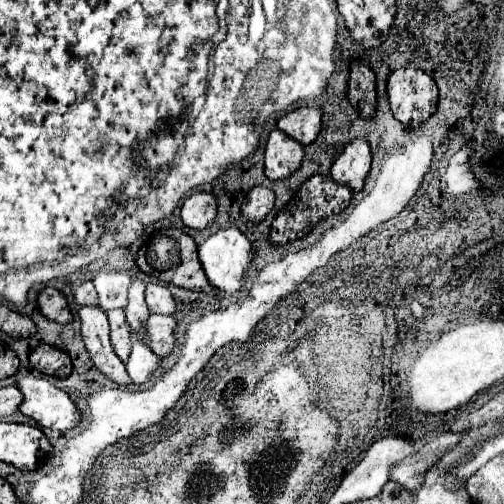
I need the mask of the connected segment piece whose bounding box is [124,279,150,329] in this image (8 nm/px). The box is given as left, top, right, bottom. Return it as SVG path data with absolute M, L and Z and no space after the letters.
M140 279L132 281L132 285L130 285L130 303L124 309L126 321L136 329L142 327L142 319L146 319L148 313L150 313L148 307L146 307L146 301L144 301L144 287L146 287L144 281L140 281Z

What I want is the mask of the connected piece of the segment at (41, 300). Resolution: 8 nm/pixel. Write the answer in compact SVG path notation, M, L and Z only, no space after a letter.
M44 287L38 293L38 309L50 321L58 321L58 323L72 321L72 315L70 315L70 309L68 309L64 295L54 287Z

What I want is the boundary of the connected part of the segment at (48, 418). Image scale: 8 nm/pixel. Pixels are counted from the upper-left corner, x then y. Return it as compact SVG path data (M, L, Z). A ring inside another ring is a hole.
M26 375L16 381L16 387L24 395L18 411L26 417L32 417L38 425L66 431L80 421L80 413L70 397L50 381Z

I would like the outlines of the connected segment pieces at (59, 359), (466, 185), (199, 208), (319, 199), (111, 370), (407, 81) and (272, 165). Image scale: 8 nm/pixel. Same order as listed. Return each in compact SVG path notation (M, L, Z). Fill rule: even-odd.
M38 345L30 351L30 365L46 375L54 377L68 377L72 373L72 363L68 353L60 351L58 347L52 345Z
M462 147L456 155L452 155L452 157L448 159L446 169L444 169L444 177L440 179L446 195L464 195L464 193L468 193L470 189L474 189L474 187L480 185L480 183L474 179L474 175L470 173L468 153L470 153L470 149L468 149L468 147ZM448 169L452 169L452 171L448 171ZM446 185L448 185L448 189L446 189Z
M206 191L192 193L182 203L182 223L192 229L204 229L216 217L216 199Z
M312 175L310 179L306 179L306 183L302 183L302 187L296 193L298 211L296 213L290 213L290 211L278 213L278 237L270 237L270 241L272 243L286 243L292 239L300 239L322 217L328 217L332 213L340 213L344 207L348 207L350 199L352 199L352 191L346 183L338 183L338 181L334 183L334 179L328 175Z
M84 305L80 307L78 315L82 321L82 339L86 343L86 349L94 365L118 385L128 385L130 377L124 369L124 363L118 359L118 355L112 351L112 345L110 345L106 311L102 311L100 307Z
M412 65L400 67L388 75L386 93L394 117L404 125L420 125L436 111L438 89L434 79Z
M274 129L268 135L264 149L264 169L270 179L284 179L300 167L304 147L296 139L286 137L280 129Z

